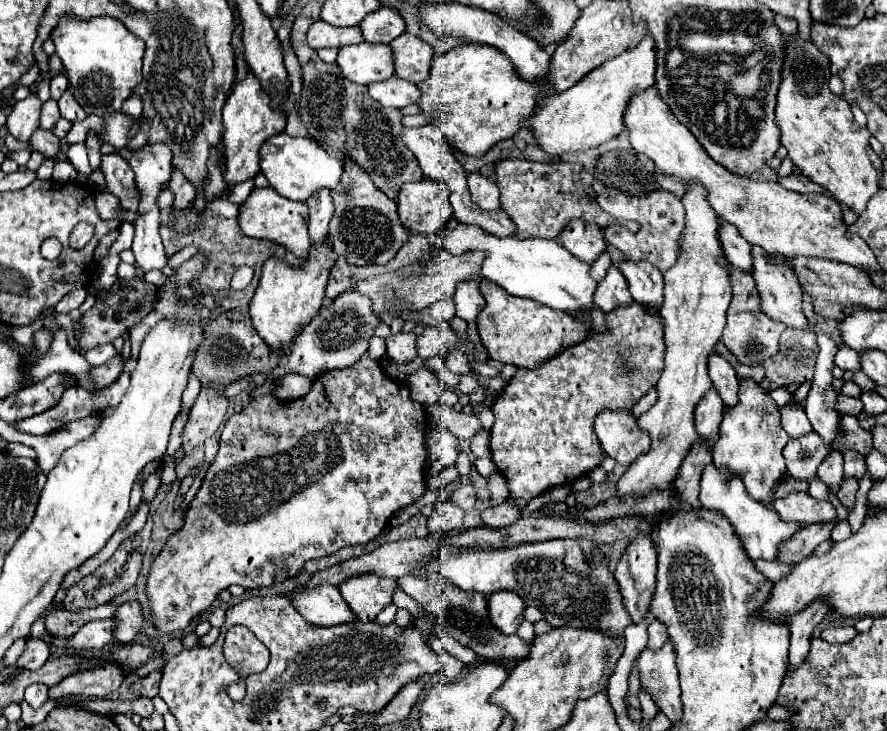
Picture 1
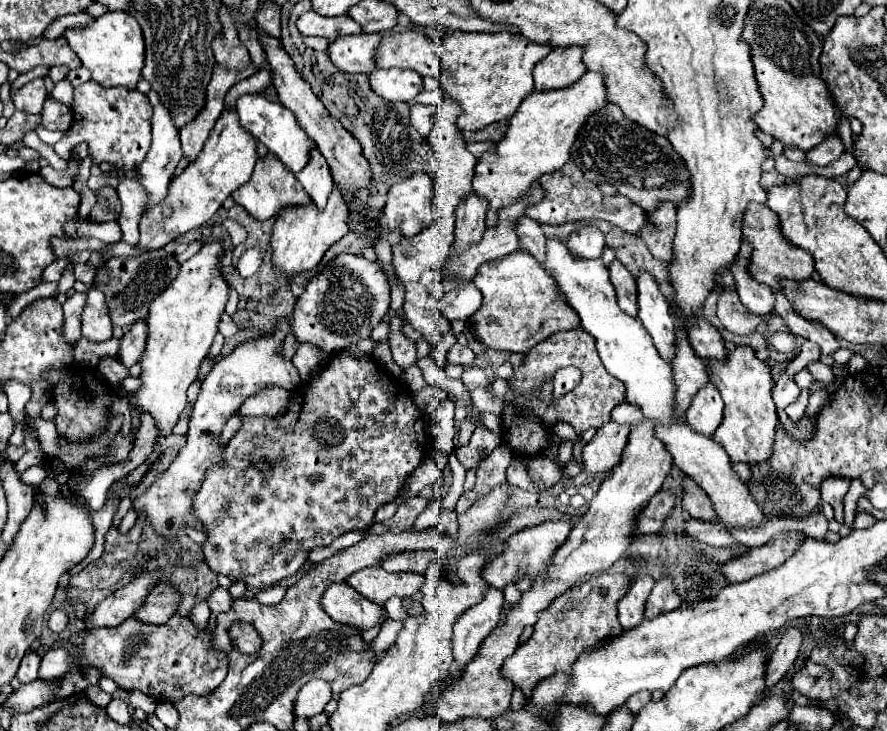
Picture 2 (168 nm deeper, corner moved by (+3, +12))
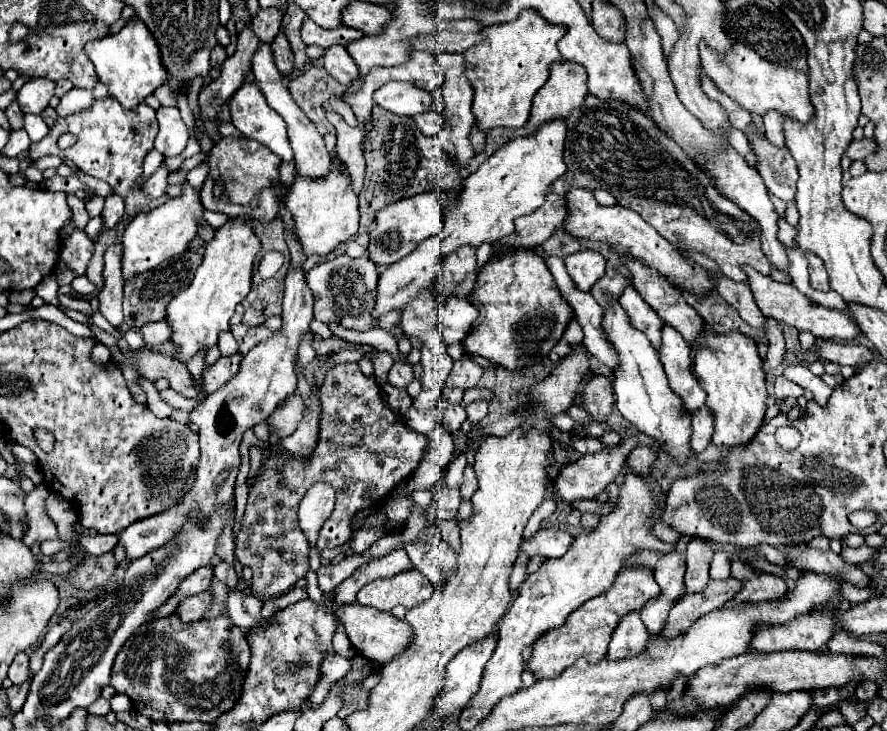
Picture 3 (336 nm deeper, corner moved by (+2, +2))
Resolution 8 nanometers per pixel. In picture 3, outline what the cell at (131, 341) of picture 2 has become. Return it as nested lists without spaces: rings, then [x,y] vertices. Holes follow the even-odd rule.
[[[166,320],[146,324],[146,326],[140,328],[140,332],[142,332],[142,336],[144,336],[144,344],[146,344],[148,348],[160,346],[160,344],[168,342],[168,338],[170,338],[170,326],[166,324]]]

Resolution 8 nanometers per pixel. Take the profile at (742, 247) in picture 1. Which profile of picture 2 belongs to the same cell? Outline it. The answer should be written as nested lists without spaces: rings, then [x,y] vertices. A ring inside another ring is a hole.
[[[747,242],[741,244],[741,252],[739,252],[739,258],[735,260],[735,264],[731,266],[731,272],[735,276],[735,284],[737,284],[737,294],[739,294],[739,300],[741,304],[757,314],[757,316],[771,316],[775,310],[773,310],[773,290],[753,278],[749,278],[749,272],[747,272],[747,256],[751,252],[751,246]]]

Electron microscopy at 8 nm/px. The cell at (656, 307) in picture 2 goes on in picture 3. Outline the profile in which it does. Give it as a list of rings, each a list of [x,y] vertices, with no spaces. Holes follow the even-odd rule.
[[[670,324],[662,326],[662,346],[658,348],[658,358],[666,368],[670,388],[682,398],[690,412],[698,410],[706,400],[706,392],[702,392],[696,376],[690,372],[690,346]]]

